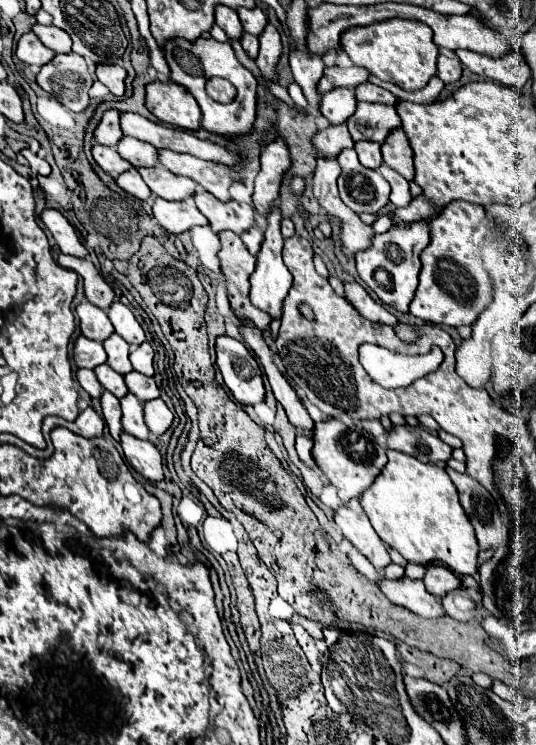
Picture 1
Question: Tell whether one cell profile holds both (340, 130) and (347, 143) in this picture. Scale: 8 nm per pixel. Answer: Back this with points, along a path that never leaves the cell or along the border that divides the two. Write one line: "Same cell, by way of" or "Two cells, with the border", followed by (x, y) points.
Same cell, by way of (343, 137)

